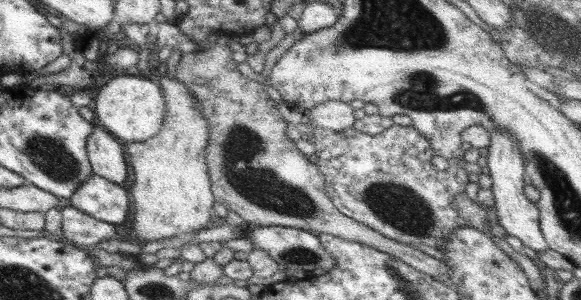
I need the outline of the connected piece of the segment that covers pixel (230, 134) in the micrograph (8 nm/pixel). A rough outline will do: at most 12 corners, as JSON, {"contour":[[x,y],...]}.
{"contour":[[220,34],[174,73],[208,123],[215,201],[250,227],[331,234],[447,283],[346,217]]}

